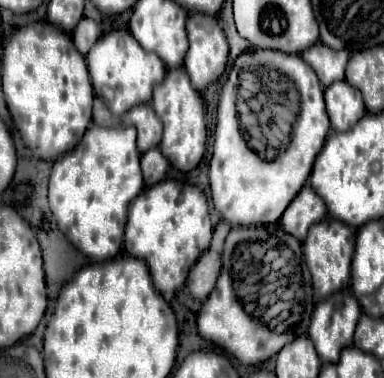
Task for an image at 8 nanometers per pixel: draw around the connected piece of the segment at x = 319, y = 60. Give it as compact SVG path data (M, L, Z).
M317 42L315 46L301 52L301 58L317 72L323 86L329 86L345 78L345 66L349 60L347 50L331 50L329 46Z

